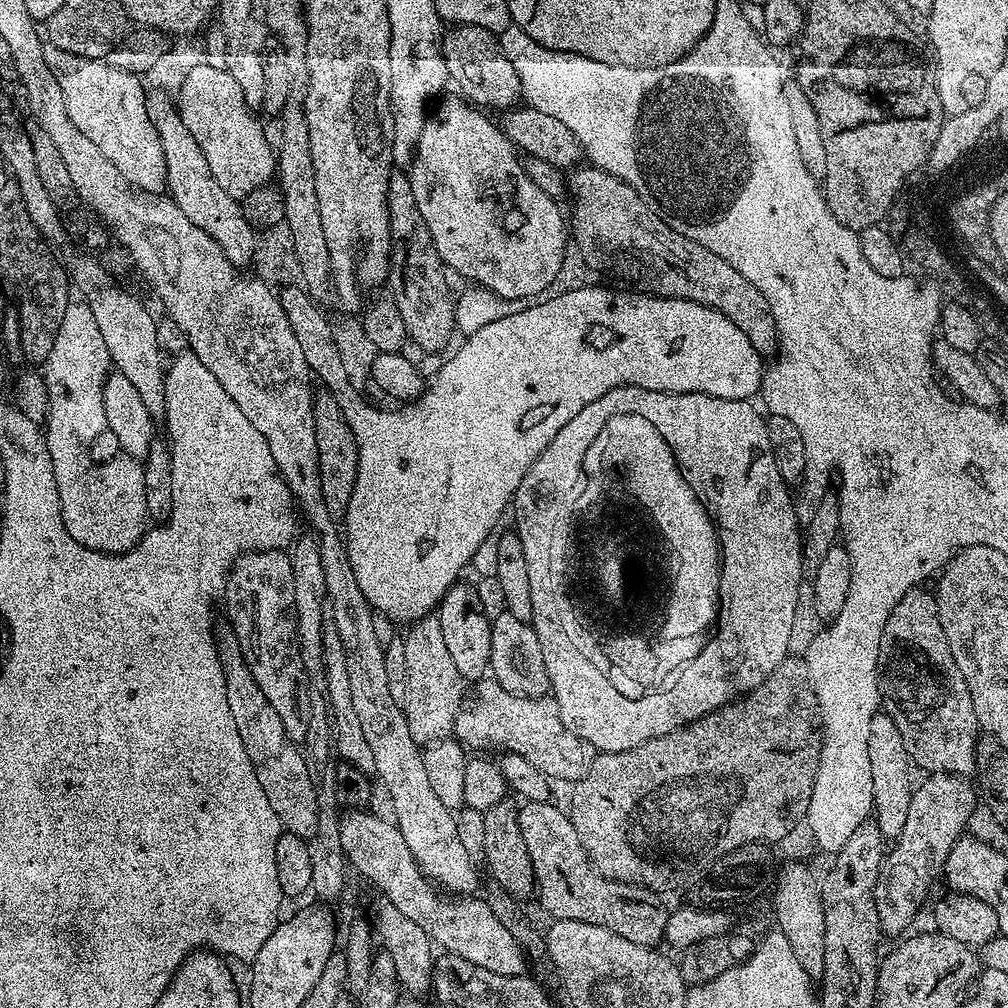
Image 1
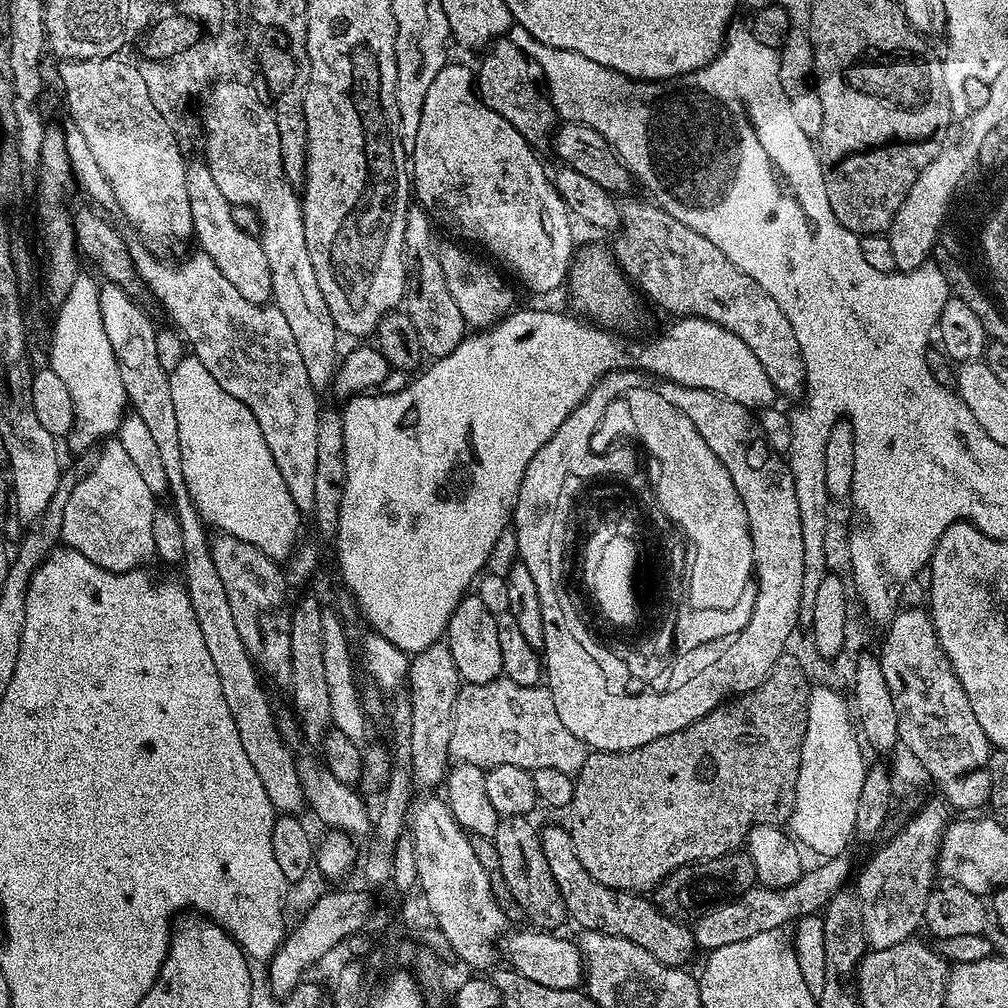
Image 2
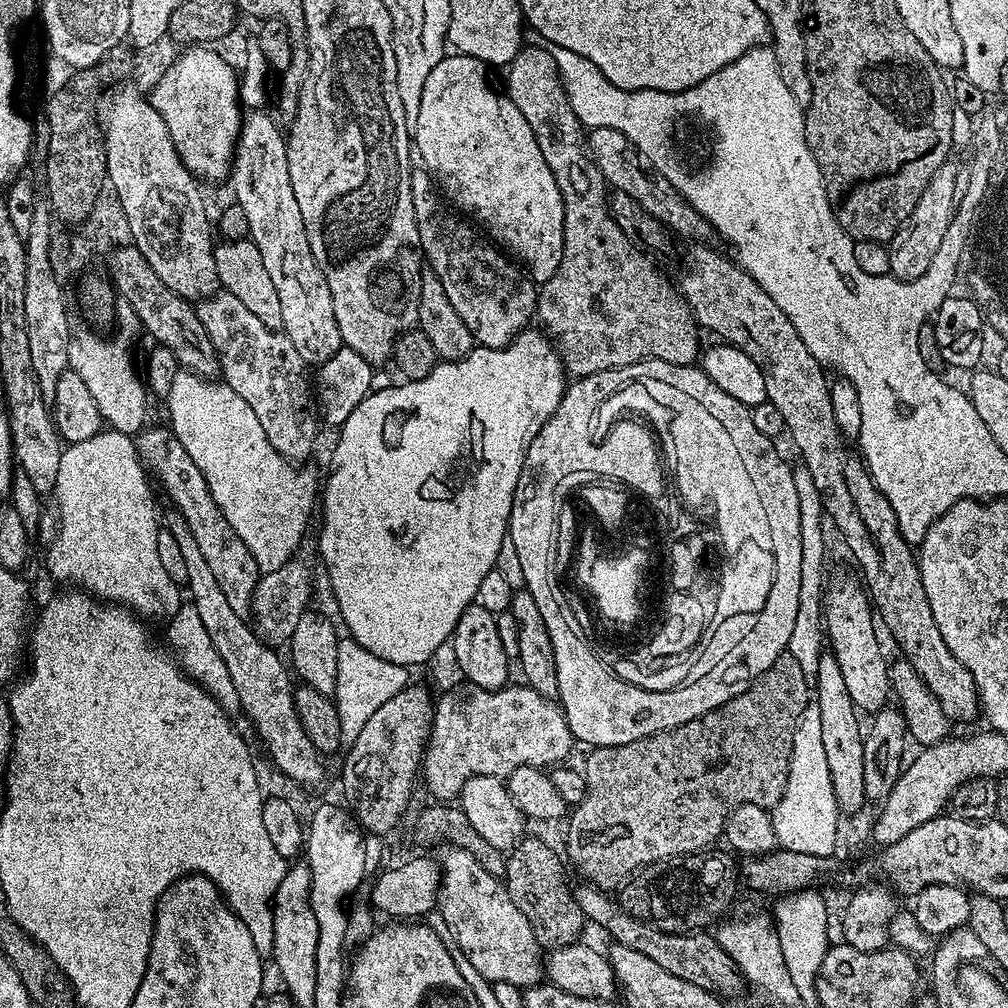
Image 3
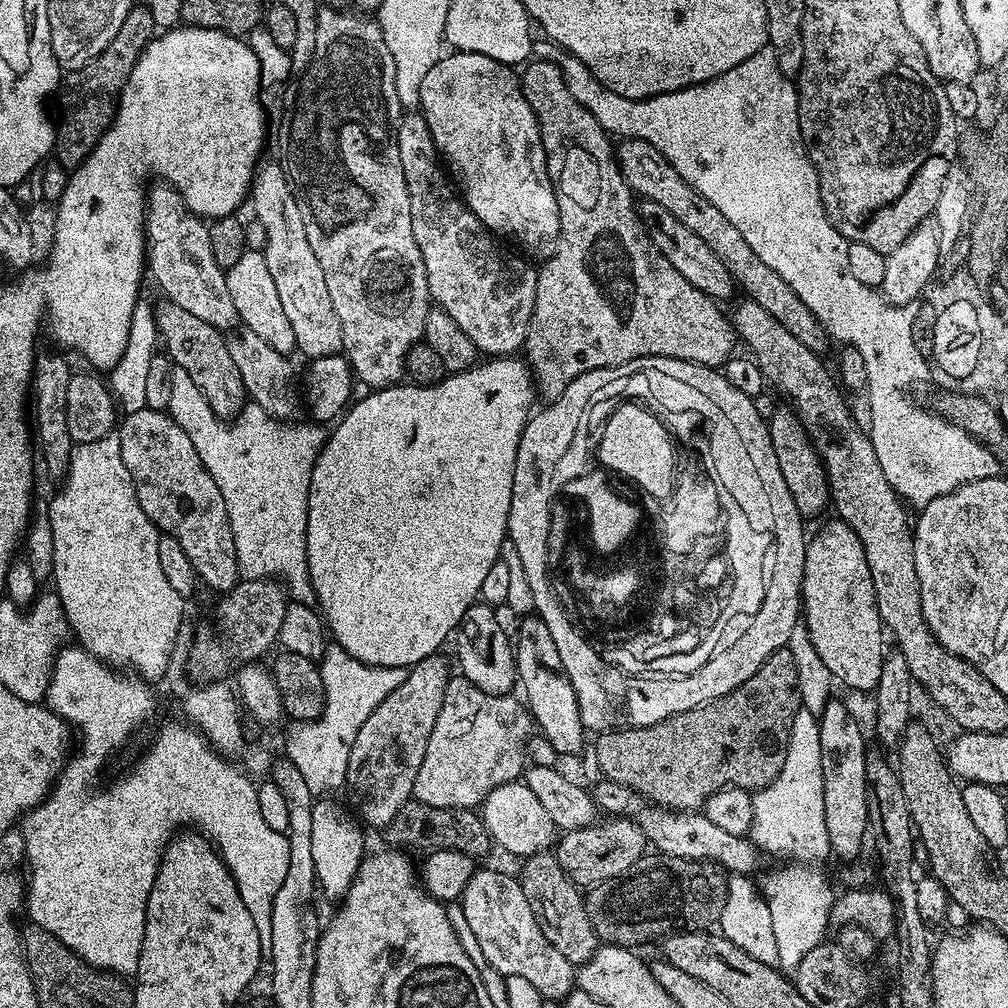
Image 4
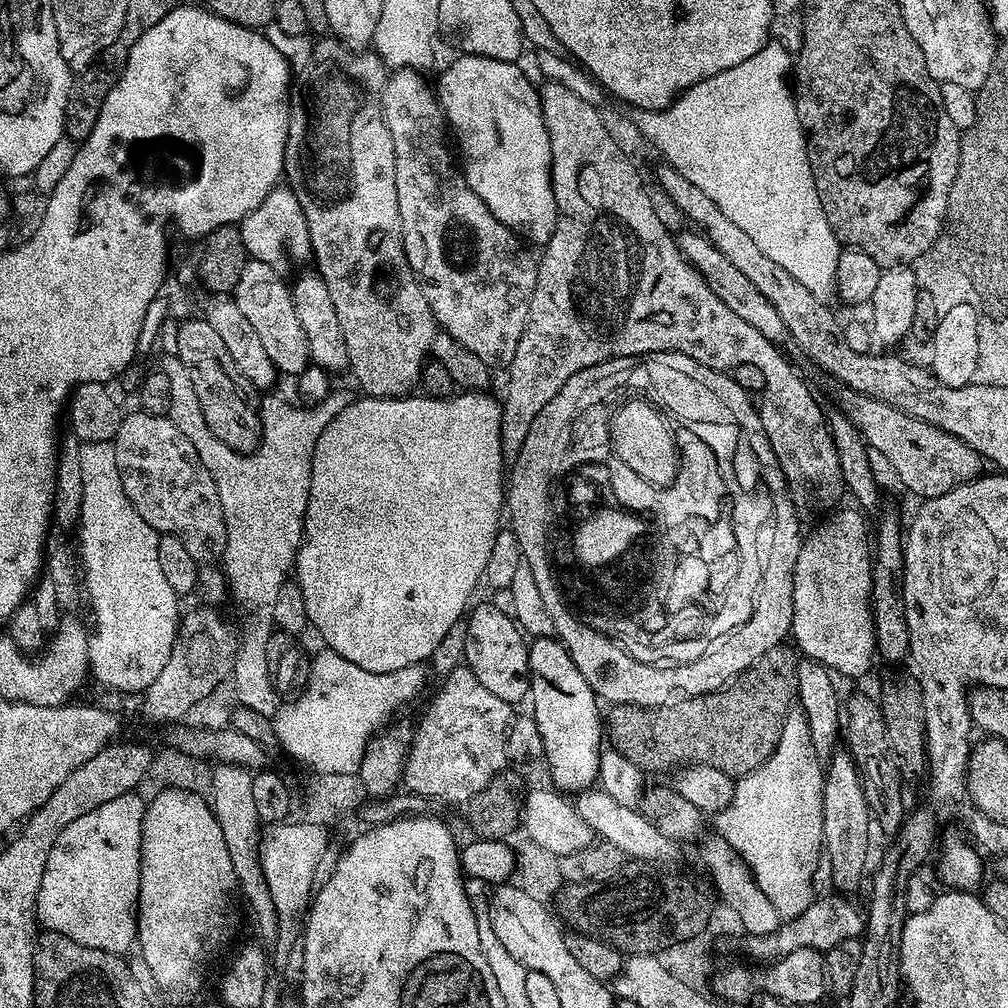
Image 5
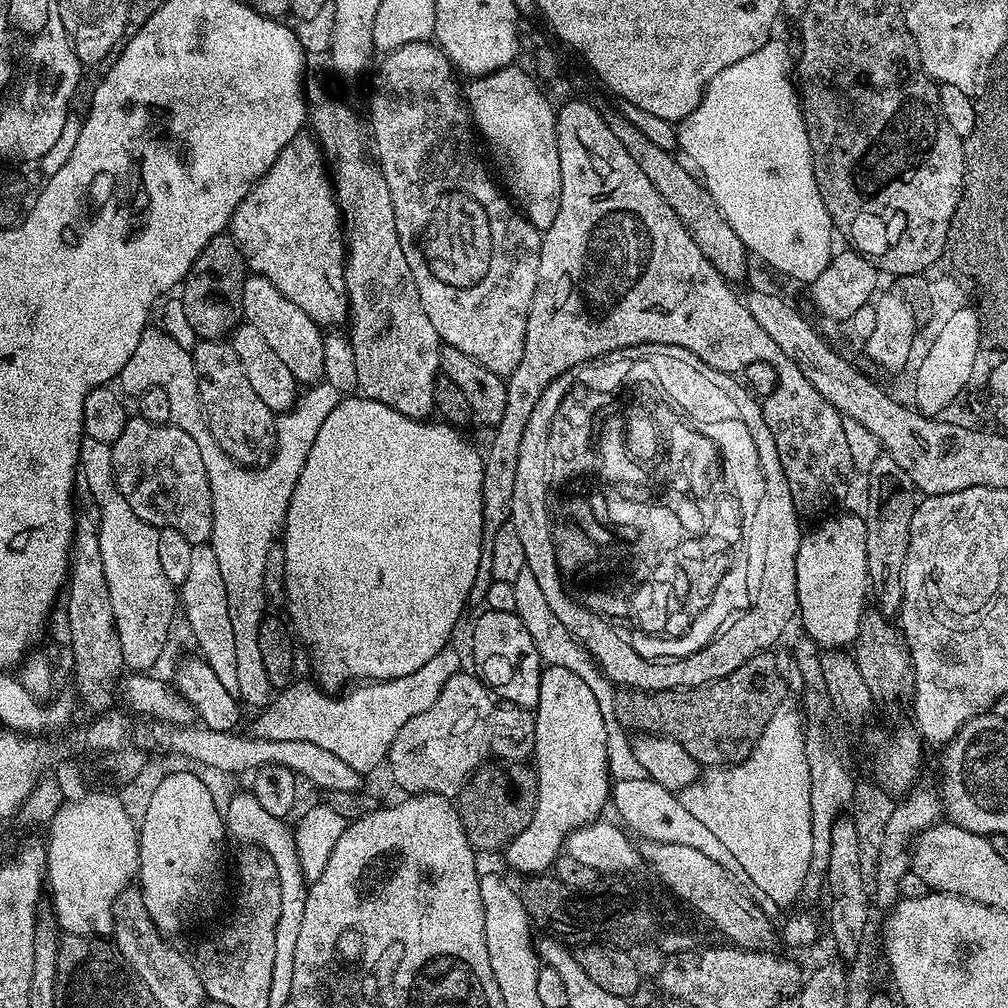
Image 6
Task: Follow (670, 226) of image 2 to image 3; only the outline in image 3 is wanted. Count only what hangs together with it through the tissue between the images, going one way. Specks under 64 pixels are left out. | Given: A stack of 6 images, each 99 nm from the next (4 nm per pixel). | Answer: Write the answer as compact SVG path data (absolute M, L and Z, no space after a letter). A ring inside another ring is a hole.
M704 242L693 243L689 247L692 249L684 256L685 272L680 276L678 291L688 303L692 317L696 319L701 329L709 328L716 338L745 352L758 366L766 382L767 403L778 406L778 411L782 413L787 435L789 437L792 435L792 440L800 451L802 464L809 468L810 475L821 492L825 513L830 518L832 515L837 530L844 535L845 546L852 551L857 566L864 571L862 580L866 585L872 607L878 615L879 623L890 628L903 659L908 660L910 666L914 666L918 678L922 678L930 694L938 698L938 704L942 706L949 721L972 720L975 716L979 717L982 709L980 696L974 686L974 678L970 670L966 670L966 666L962 666L962 662L958 662L958 658L950 654L950 646L946 646L942 633L938 631L938 622L934 622L934 610L930 610L930 602L926 598L926 586L922 586L917 553L913 545L908 544L906 538L902 538L898 530L898 518L894 518L894 510L890 510L890 502L886 502L882 492L874 486L872 475L868 473L863 459L853 449L853 453L848 449L849 441L839 430L831 406L830 380L824 377L826 375L824 365L816 361L814 354L810 354L810 350L806 350L806 342L798 338L798 330L794 330L794 322L790 322L790 318L782 314L778 302L774 302L774 298L770 298L770 294L766 294L766 290L758 286L756 279L745 268L740 267L731 255L723 256L722 253L708 247L712 246Z

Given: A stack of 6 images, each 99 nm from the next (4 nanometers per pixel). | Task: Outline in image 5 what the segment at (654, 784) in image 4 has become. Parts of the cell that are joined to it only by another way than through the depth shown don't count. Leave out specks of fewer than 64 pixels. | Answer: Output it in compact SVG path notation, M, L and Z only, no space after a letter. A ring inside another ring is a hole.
M781 646L774 650L766 650L758 662L754 662L742 674L738 674L725 688L714 690L710 694L691 696L688 700L680 700L676 704L666 704L663 708L634 708L630 704L622 704L611 709L606 716L606 740L613 749L637 764L645 773L668 772L679 769L689 762L696 764L712 764L725 772L727 776L739 778L747 772L753 772L770 758L770 754L778 744L782 734L782 726L786 714L794 706L797 699L798 656L791 647Z

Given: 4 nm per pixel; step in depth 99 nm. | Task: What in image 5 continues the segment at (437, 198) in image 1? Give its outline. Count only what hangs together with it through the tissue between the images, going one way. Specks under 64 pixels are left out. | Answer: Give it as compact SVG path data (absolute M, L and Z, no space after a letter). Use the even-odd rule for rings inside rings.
M460 54L457 57L457 60L441 74L440 81L435 81L434 91L436 101L439 102L440 109L444 111L447 127L451 131L452 128L456 131L456 140L460 143L460 152L464 155L464 164L462 163L464 180L470 186L470 190L474 190L474 194L478 194L478 198L482 198L482 202L486 202L486 210L490 210L490 214L494 214L494 218L498 218L498 222L502 222L502 226L506 226L525 241L531 242L533 240L537 246L543 246L548 243L548 239L552 237L556 229L556 199L552 189L550 138L546 130L546 122L542 118L542 106L540 105L540 93L537 85L534 86L528 81L528 76L519 68L521 66L519 63L510 60L495 60L485 56L469 56L467 54Z

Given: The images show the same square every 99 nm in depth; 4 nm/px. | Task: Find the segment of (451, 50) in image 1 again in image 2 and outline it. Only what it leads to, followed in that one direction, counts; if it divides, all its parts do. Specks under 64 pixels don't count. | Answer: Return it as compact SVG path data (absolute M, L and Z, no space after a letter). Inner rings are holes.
M501 38L487 49L484 61L478 68L478 95L490 110L502 114L518 134L522 134L533 146L549 143L558 127L556 109L538 83L538 69L511 38ZM489 51L489 52L488 52ZM536 80L537 84L536 85ZM540 87L540 88L539 88Z

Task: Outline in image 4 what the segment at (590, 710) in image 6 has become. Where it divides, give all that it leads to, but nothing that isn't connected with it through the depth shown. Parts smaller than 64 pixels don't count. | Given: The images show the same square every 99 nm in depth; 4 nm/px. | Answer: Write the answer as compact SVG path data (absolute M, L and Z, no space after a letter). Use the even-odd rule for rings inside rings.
M529 614L519 624L520 629L516 636L514 632L516 675L519 687L528 691L526 707L532 713L535 727L553 744L558 753L579 753L585 747L586 729L580 720L580 707L574 694L574 686L570 686L570 678L562 666L562 658L558 658L558 646L554 646L554 638L540 616Z

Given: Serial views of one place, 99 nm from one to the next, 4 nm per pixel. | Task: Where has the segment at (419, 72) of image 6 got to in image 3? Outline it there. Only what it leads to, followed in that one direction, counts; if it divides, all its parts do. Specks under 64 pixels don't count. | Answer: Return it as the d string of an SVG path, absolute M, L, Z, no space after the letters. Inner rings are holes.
M423 166L413 167L410 190L414 198L414 218L418 222L422 256L427 267L438 274L438 282L442 282L446 298L450 298L454 310L458 310L458 315L462 317L462 322L466 322L473 341L482 348L505 348L519 332L529 327L528 319L533 319L536 311L537 285L530 279L527 271L519 263L509 259L495 243L487 239L479 240L476 237L477 229L471 223L465 222L459 215L452 216L453 209L442 199L432 177Z

